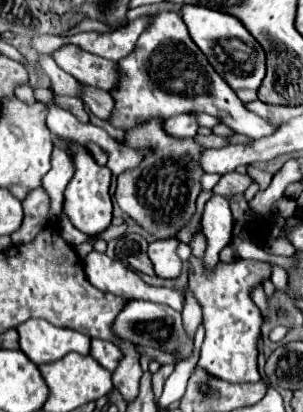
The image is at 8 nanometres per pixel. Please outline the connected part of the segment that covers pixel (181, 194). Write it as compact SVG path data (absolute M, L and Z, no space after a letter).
M148 122L146 126L138 126L138 130L128 130L124 142L128 146L154 146L154 154L150 154L138 170L128 170L118 176L116 202L122 212L136 220L142 228L156 238L166 240L174 236L196 210L196 198L202 190L200 176L204 174L198 166L198 154L202 148L194 146L192 138L170 138L162 130L162 122Z

